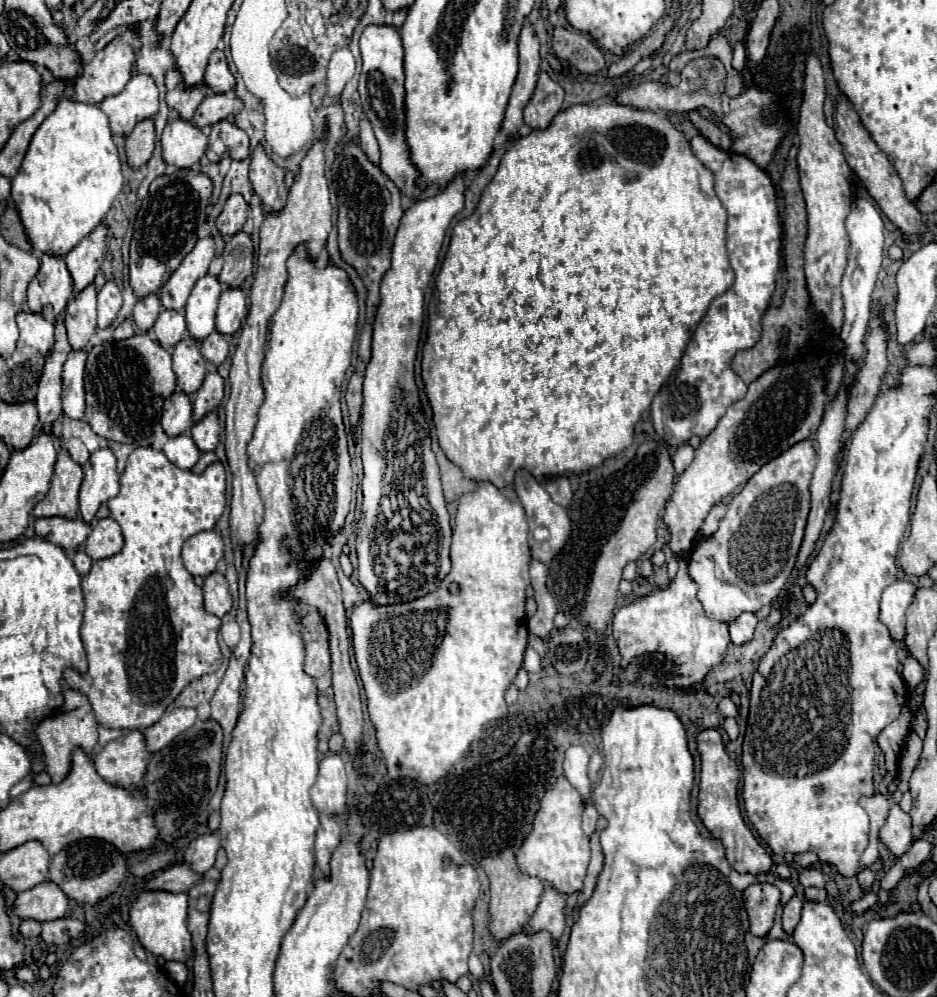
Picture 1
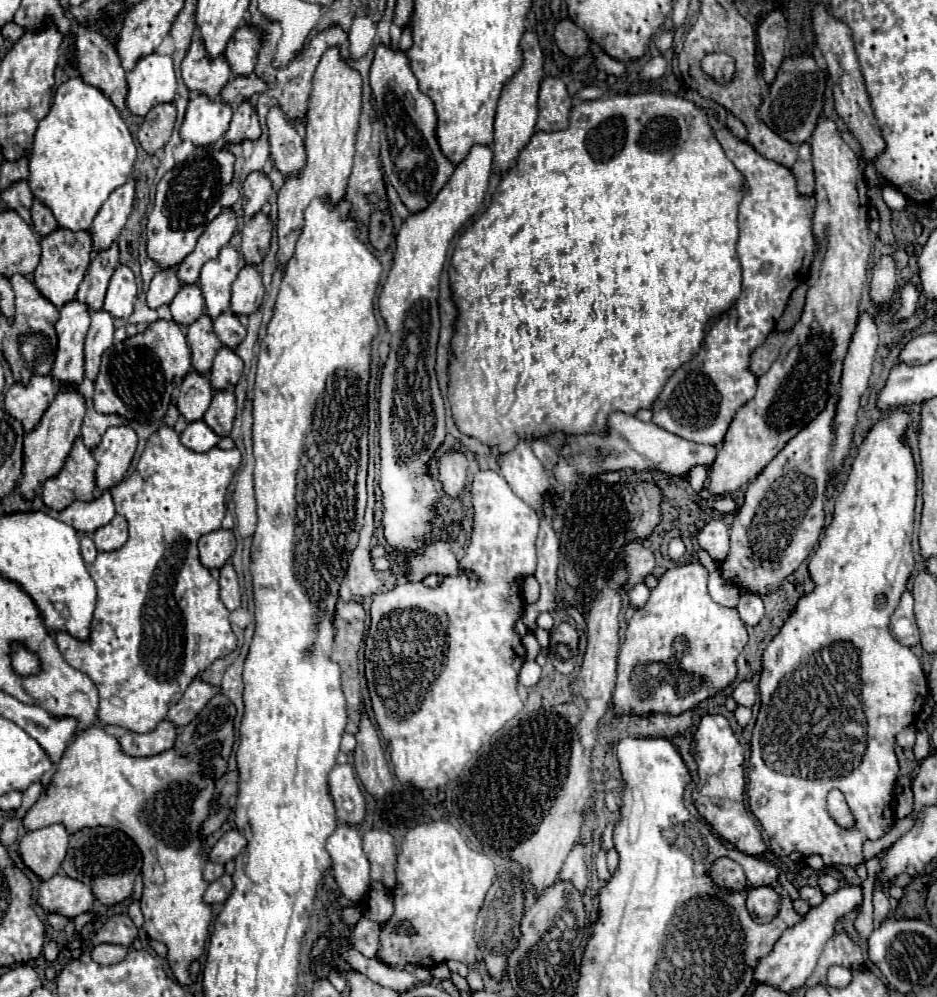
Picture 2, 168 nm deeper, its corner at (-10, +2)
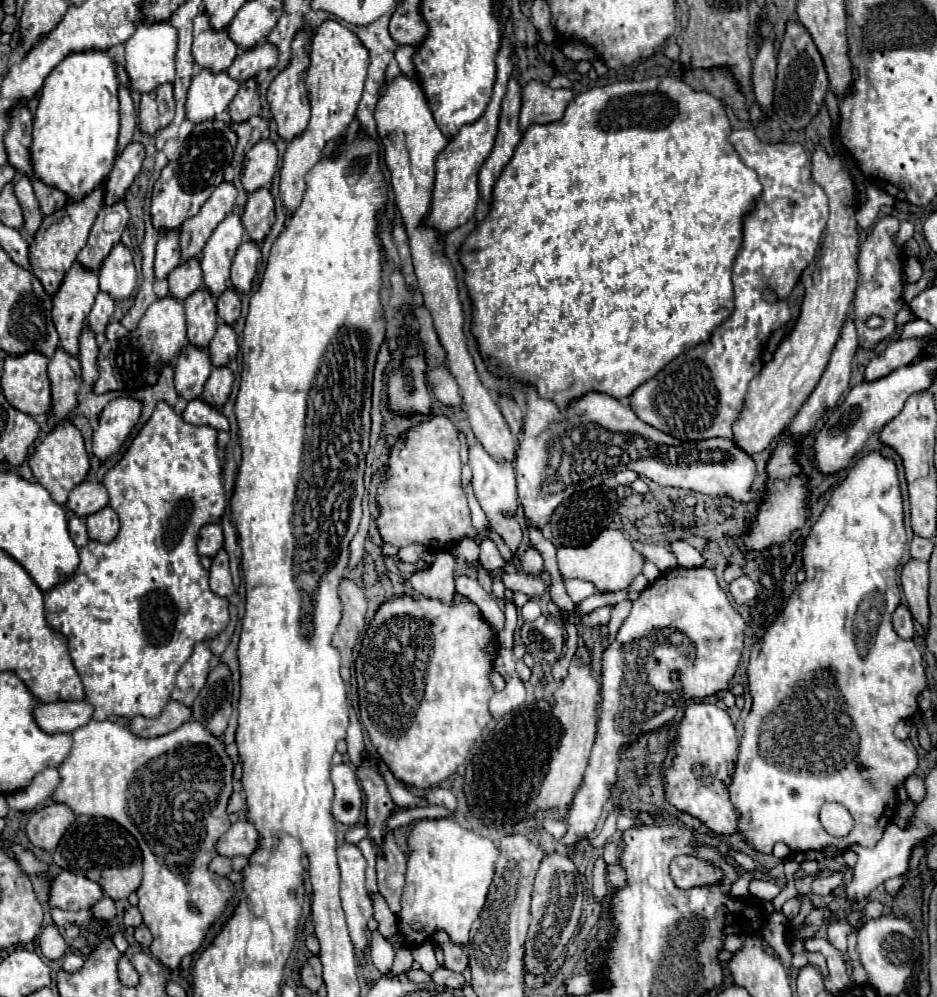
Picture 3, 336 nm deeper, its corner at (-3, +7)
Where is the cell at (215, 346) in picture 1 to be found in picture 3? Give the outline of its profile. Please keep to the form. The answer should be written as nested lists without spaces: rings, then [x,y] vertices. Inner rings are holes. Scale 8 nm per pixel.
[[[228,287],[228,289],[216,299],[216,309],[218,309],[218,317],[222,319],[222,323],[234,325],[236,319],[240,317],[240,299],[238,299],[238,293]]]

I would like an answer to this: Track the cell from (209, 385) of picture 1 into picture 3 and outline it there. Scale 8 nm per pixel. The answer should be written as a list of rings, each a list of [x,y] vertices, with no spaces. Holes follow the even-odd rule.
[[[220,323],[210,347],[208,347],[208,355],[210,361],[214,363],[214,367],[226,367],[230,361],[236,359],[238,353],[238,341],[236,341],[236,333],[230,325]]]

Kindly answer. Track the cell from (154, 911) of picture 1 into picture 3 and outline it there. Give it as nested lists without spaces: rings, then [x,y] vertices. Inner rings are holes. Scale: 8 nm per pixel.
[[[90,719],[72,733],[72,739],[70,755],[58,767],[60,783],[52,793],[52,801],[66,803],[74,815],[114,819],[134,835],[144,865],[138,909],[154,937],[150,951],[168,969],[178,969],[182,957],[202,947],[210,925],[220,917],[234,891],[226,877],[208,871],[208,863],[216,855],[214,843],[230,827],[226,805],[232,795],[232,761],[224,751],[224,743],[196,721],[188,721],[168,735],[142,739],[118,723]]]

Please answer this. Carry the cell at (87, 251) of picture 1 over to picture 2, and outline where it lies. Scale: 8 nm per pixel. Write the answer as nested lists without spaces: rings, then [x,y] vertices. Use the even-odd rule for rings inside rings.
[[[129,178],[123,186],[113,190],[107,202],[101,206],[91,226],[95,252],[99,252],[101,248],[109,248],[109,244],[113,244],[113,240],[119,238],[119,232],[125,226],[127,216],[131,214],[133,198],[135,198],[135,180]]]

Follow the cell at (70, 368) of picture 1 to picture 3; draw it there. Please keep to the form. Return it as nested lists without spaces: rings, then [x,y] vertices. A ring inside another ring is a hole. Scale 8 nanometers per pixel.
[[[98,293],[96,303],[86,319],[86,327],[90,327],[90,331],[94,331],[96,339],[102,339],[112,313],[114,313],[114,301],[106,293]]]

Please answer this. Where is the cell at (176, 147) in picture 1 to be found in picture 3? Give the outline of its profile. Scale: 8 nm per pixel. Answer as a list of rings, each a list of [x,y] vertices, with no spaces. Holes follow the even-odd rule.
[[[208,69],[196,71],[186,99],[186,119],[194,125],[206,119],[220,119],[230,105],[240,83],[226,73],[210,73]]]

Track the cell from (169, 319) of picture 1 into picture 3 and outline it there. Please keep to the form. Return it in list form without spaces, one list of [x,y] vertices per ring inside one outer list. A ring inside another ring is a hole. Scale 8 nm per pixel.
[[[198,257],[184,261],[180,267],[176,267],[168,275],[168,285],[170,285],[170,295],[174,295],[174,299],[178,299],[180,303],[188,299],[194,291],[198,291],[198,287],[204,287]]]

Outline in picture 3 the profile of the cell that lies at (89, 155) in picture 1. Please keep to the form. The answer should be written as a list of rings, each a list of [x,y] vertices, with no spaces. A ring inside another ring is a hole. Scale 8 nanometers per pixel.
[[[90,51],[90,53],[74,53],[70,57],[66,57],[44,81],[42,87],[42,95],[40,95],[40,103],[38,109],[34,113],[34,131],[32,131],[32,145],[30,145],[30,157],[32,157],[32,167],[34,167],[34,175],[36,179],[42,179],[42,183],[50,183],[50,187],[62,187],[62,191],[66,191],[66,197],[70,197],[70,201],[78,201],[84,199],[86,195],[90,195],[90,191],[94,191],[94,187],[100,187],[100,183],[104,183],[104,179],[110,175],[116,155],[118,155],[118,79],[116,79],[116,69],[114,69],[114,61],[112,57],[108,57],[108,51]]]

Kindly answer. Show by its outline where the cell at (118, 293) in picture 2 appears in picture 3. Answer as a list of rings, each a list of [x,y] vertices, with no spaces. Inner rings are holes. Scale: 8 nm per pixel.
[[[118,243],[104,259],[98,277],[100,277],[100,291],[106,291],[114,301],[128,299],[136,287],[136,269],[130,249]]]

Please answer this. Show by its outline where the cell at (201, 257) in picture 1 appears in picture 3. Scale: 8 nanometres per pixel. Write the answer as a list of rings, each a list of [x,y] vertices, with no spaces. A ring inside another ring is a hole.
[[[220,183],[212,197],[204,203],[200,213],[192,219],[188,219],[180,227],[180,251],[182,251],[182,261],[194,259],[200,255],[204,249],[208,237],[214,233],[218,223],[232,213],[236,203],[236,189],[232,183]]]

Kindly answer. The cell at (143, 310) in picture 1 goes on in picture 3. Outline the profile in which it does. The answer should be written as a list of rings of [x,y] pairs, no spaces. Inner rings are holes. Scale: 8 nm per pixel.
[[[166,231],[160,235],[156,245],[156,259],[154,259],[154,277],[166,279],[174,267],[182,261],[180,245],[178,245],[178,231]]]

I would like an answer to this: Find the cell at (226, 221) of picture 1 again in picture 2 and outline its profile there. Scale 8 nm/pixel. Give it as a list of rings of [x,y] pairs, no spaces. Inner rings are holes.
[[[251,172],[247,176],[247,180],[243,182],[243,210],[245,216],[251,218],[257,212],[263,210],[263,206],[267,204],[269,196],[271,196],[273,188],[271,188],[271,180],[265,172]]]

